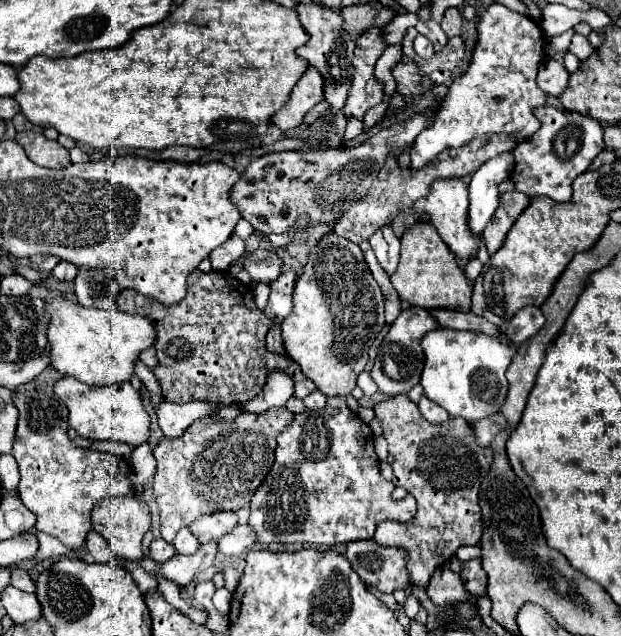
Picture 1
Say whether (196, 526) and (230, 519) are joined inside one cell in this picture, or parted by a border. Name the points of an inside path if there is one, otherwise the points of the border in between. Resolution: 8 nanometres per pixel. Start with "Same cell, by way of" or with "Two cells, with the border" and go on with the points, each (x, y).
Same cell, by way of (226, 523)

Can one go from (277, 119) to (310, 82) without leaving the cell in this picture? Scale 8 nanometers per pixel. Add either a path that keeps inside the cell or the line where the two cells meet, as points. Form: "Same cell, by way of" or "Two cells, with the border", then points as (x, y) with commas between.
Same cell, by way of (296, 104)

